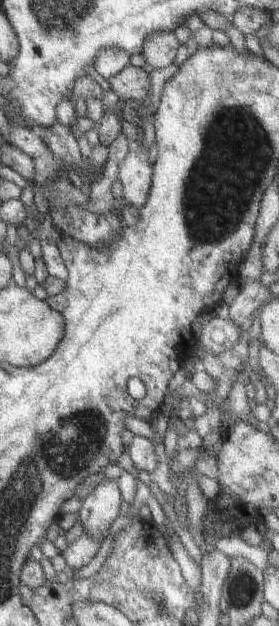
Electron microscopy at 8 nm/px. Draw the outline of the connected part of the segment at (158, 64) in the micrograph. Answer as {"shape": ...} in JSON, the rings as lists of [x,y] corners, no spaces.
{"shape":[[[154,32],[147,37],[141,53],[154,69],[164,68],[173,64],[179,46],[174,32]]]}

